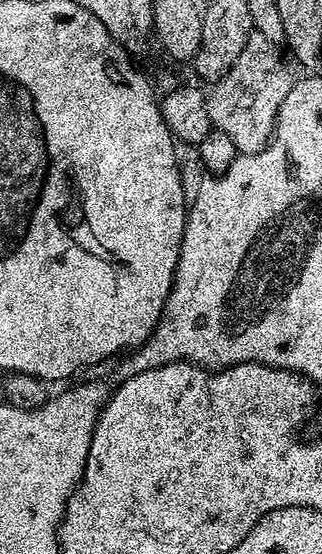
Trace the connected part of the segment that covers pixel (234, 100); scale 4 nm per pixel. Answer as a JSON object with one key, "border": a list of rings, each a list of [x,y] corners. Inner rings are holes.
{"border":[[[256,30],[247,38],[243,54],[235,58],[231,70],[207,92],[207,110],[214,128],[223,130],[237,147],[238,153],[258,152],[273,137],[279,106],[291,90],[294,77],[281,57],[282,49],[271,38]]]}

